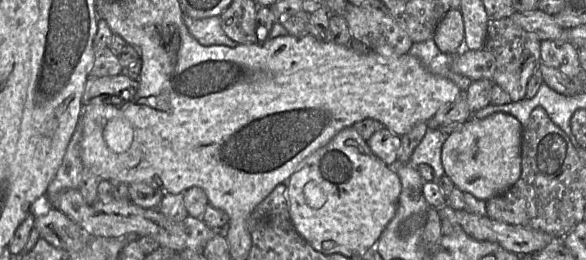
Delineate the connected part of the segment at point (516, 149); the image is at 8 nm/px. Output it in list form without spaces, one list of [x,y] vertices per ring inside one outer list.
[[[495,113],[484,119],[470,118],[463,126],[449,134],[441,149],[441,163],[445,175],[463,193],[470,193],[477,199],[487,201],[510,189],[521,176],[521,123],[507,113]]]

